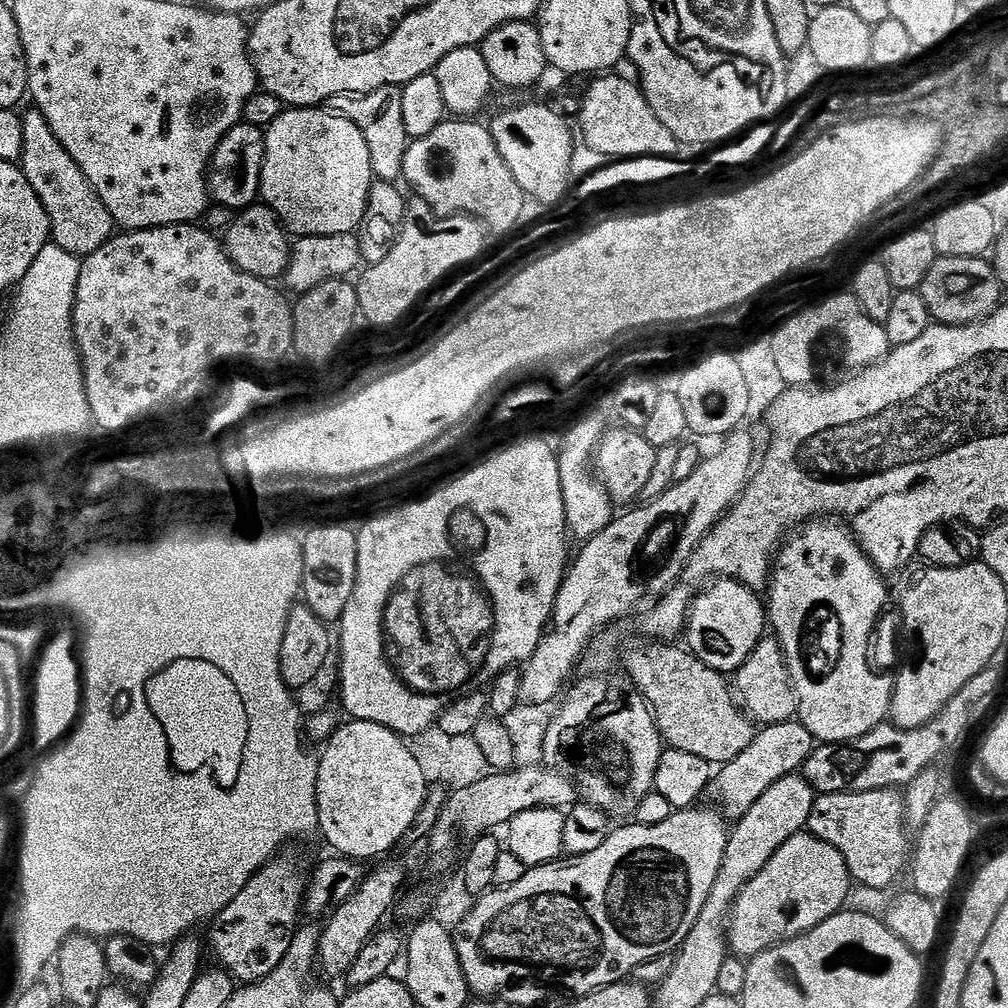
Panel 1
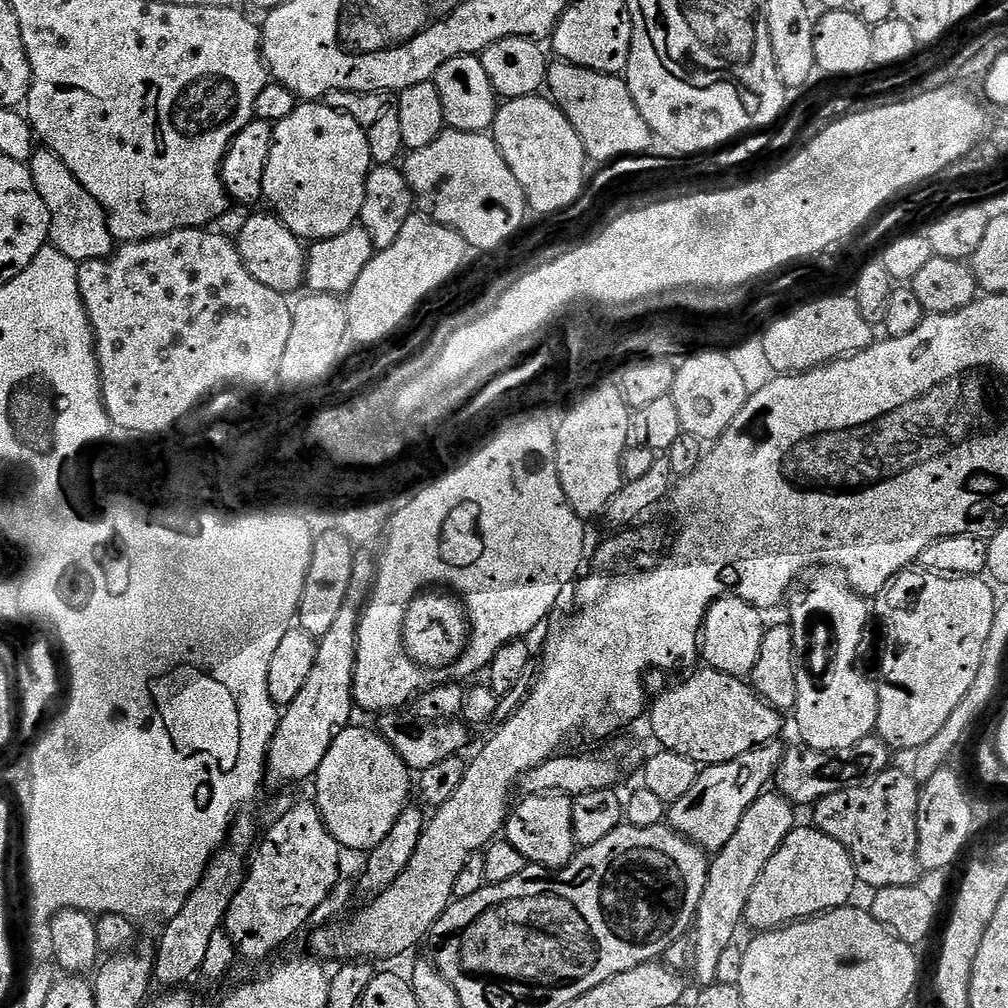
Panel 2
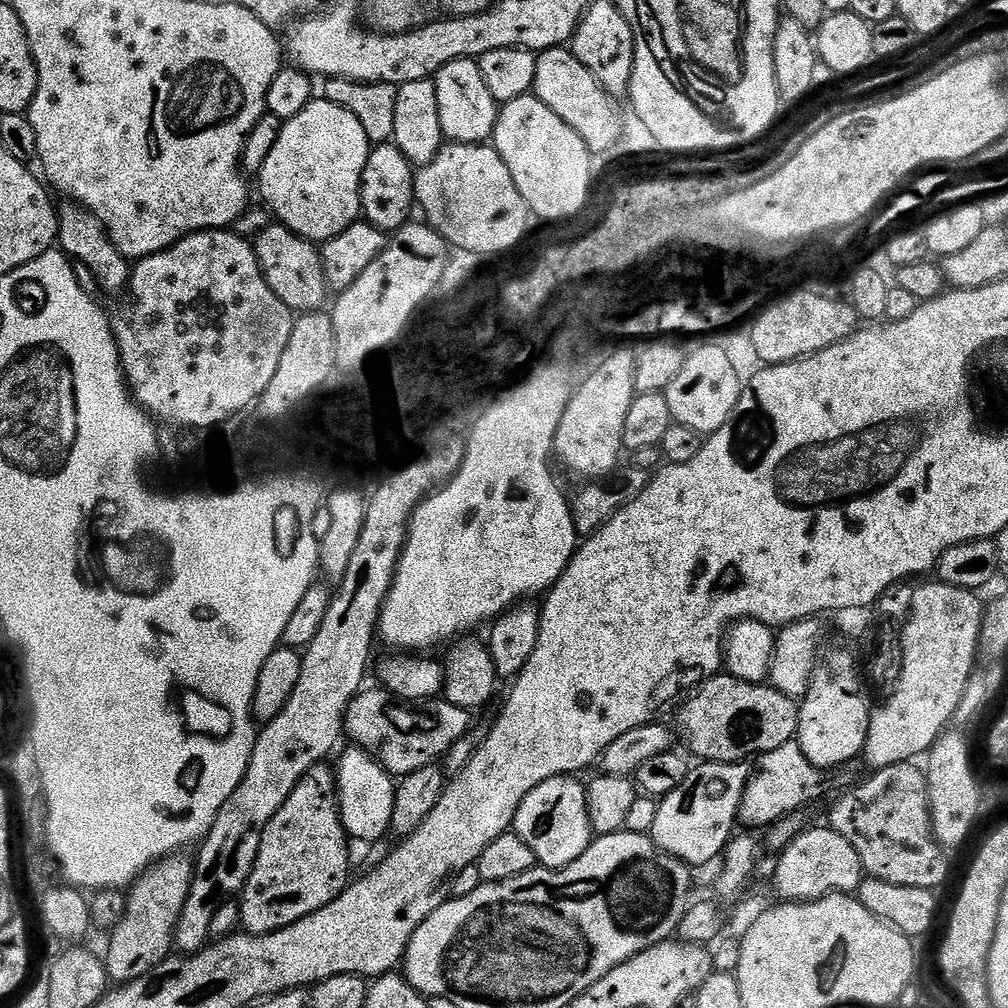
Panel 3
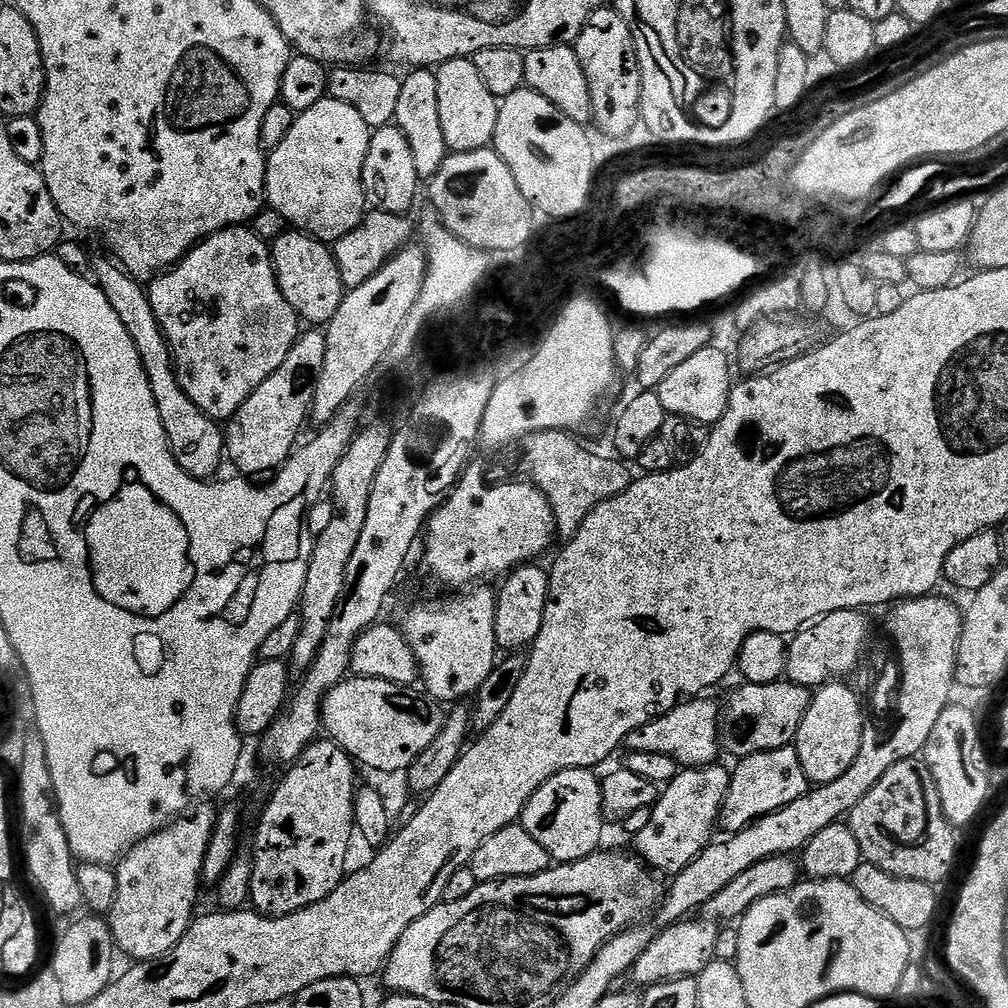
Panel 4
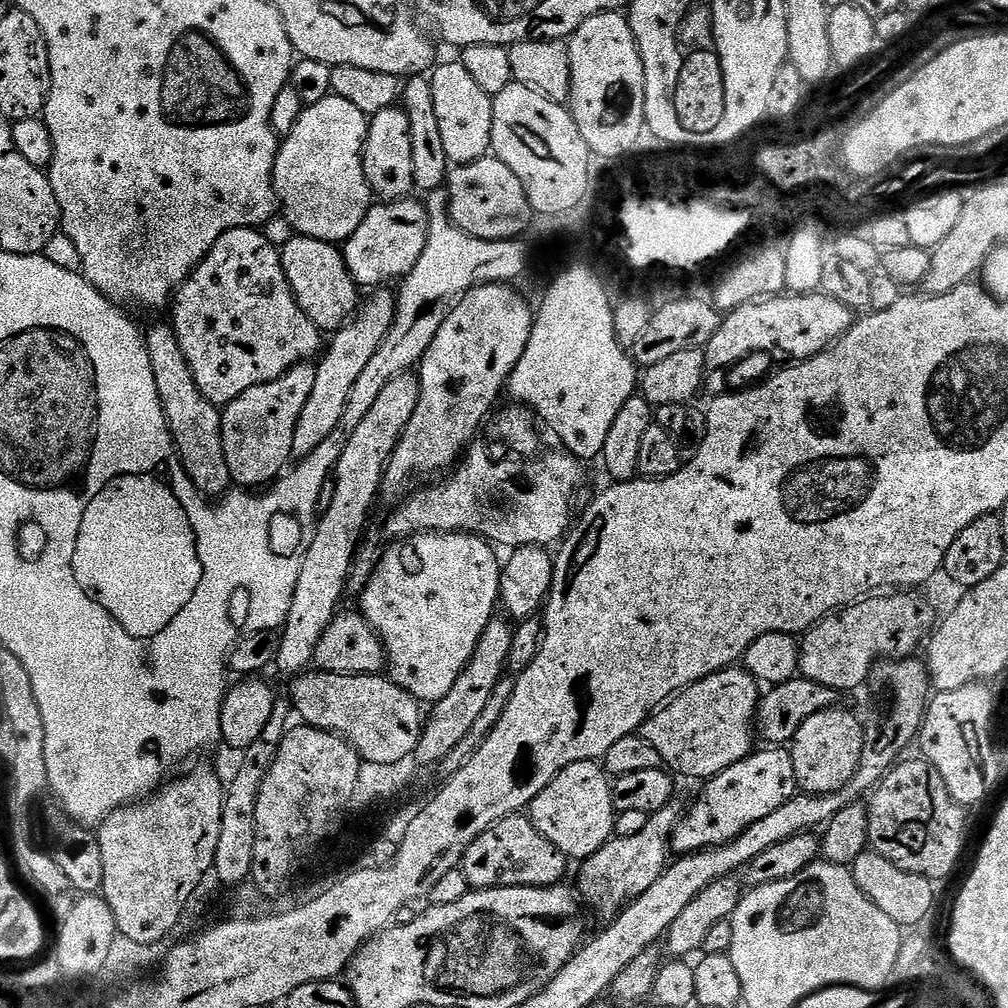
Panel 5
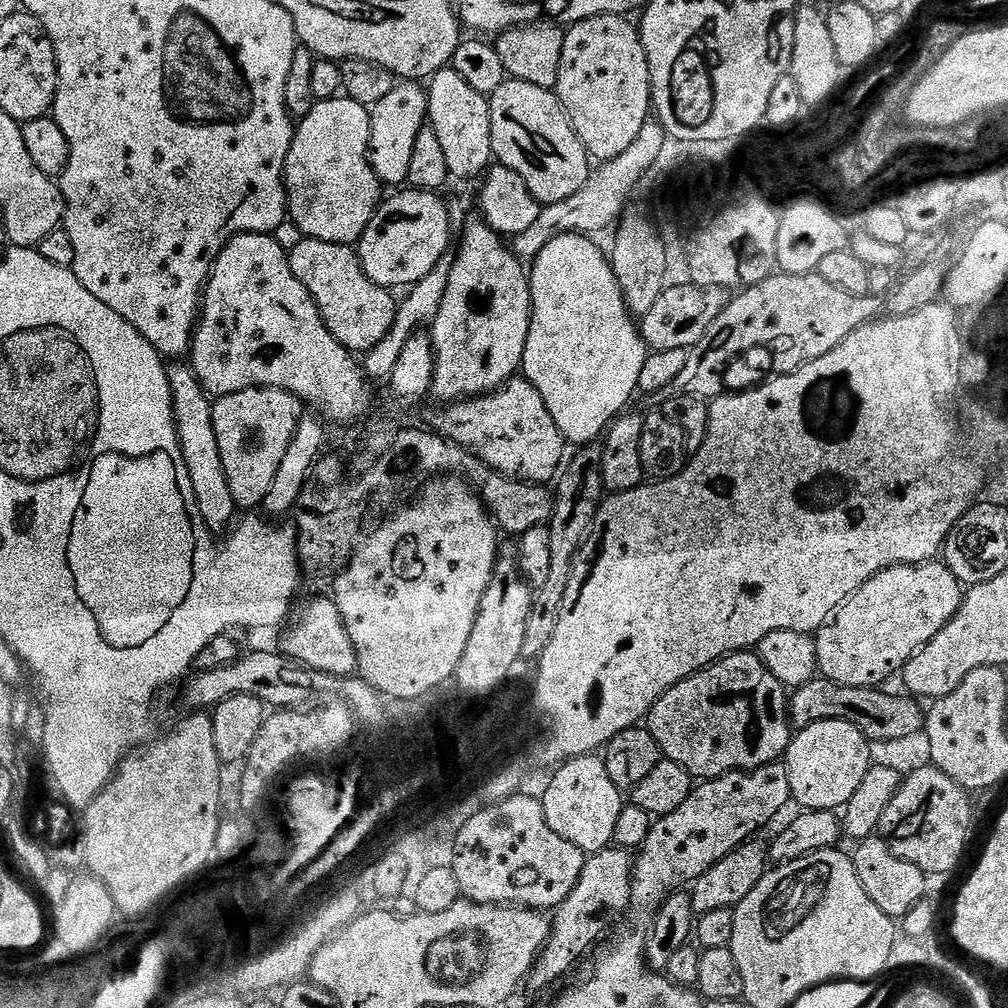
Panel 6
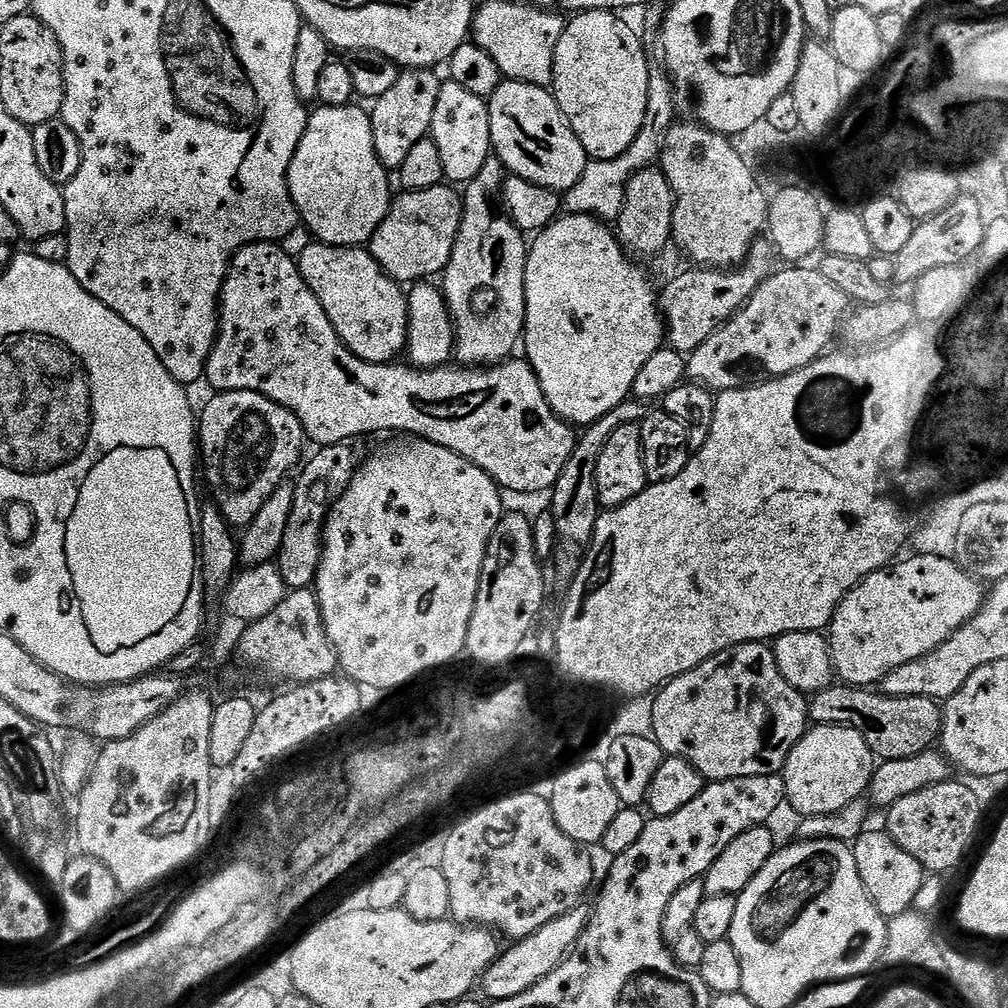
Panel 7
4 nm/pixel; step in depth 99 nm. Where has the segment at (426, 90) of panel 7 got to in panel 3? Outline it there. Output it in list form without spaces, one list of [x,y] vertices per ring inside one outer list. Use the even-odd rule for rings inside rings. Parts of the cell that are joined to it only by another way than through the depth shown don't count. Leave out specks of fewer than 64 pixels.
[[[395,143],[375,145],[366,158],[366,166],[360,175],[360,210],[363,219],[385,234],[395,234],[409,223],[408,211],[414,208],[416,182],[414,166],[398,150]]]

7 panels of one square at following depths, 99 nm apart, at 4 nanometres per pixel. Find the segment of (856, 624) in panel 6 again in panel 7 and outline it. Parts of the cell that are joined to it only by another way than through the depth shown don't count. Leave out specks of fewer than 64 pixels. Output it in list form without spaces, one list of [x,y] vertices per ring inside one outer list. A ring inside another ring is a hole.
[[[917,555],[911,559],[871,572],[836,607],[826,639],[832,671],[843,683],[879,685],[890,670],[942,646],[984,603],[981,581],[962,571],[955,559]]]

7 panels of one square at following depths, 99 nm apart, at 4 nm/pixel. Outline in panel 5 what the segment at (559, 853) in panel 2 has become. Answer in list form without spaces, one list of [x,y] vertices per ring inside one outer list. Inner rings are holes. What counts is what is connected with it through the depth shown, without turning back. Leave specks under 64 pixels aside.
[[[583,760],[566,766],[533,798],[530,818],[539,832],[569,861],[590,858],[616,830],[616,811],[612,801],[610,777],[597,761]]]

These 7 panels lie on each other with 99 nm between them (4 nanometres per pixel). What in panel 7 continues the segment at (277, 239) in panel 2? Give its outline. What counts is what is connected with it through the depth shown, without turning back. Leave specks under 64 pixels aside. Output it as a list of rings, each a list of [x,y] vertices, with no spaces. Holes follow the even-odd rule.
[[[313,242],[298,257],[300,276],[322,302],[326,318],[342,342],[358,358],[371,364],[397,359],[408,343],[408,298],[405,289],[378,266],[367,247],[336,248]]]

